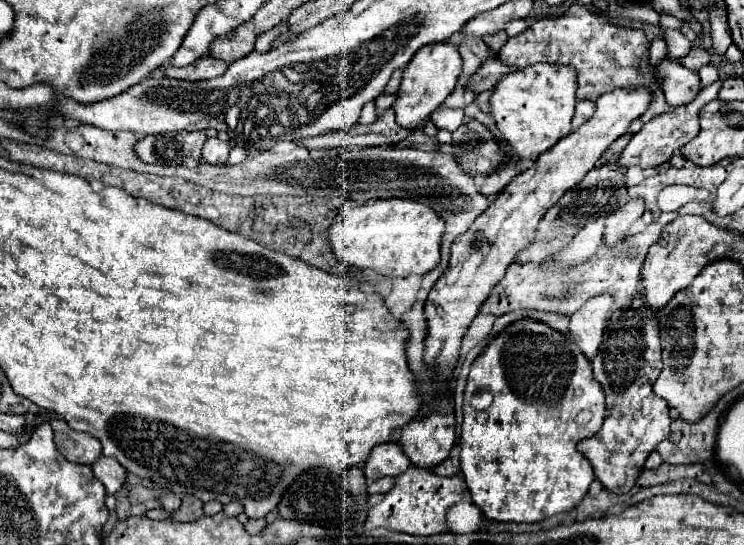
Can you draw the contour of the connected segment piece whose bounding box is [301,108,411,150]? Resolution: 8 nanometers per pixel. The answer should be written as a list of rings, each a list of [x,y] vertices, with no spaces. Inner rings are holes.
[[[385,110],[385,114],[375,120],[369,126],[363,124],[355,124],[349,132],[327,132],[321,136],[313,136],[313,138],[305,138],[301,140],[303,146],[307,148],[347,148],[347,150],[355,150],[355,148],[367,148],[367,146],[385,146],[385,144],[397,144],[401,140],[405,140],[411,132],[399,128],[395,124],[395,116],[393,110]]]

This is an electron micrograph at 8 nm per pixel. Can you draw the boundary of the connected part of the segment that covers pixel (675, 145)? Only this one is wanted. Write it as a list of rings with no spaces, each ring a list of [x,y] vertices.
[[[715,82],[715,84],[707,86],[707,88],[697,96],[695,102],[691,102],[691,104],[687,104],[687,106],[671,108],[669,112],[659,114],[659,116],[655,116],[653,120],[649,120],[649,122],[643,126],[643,130],[637,132],[637,134],[631,138],[631,142],[627,144],[627,148],[623,150],[623,154],[619,156],[617,164],[619,164],[621,168],[629,168],[629,166],[655,168],[655,166],[667,162],[667,160],[673,156],[675,150],[683,148],[683,144],[691,142],[691,140],[699,134],[699,112],[701,112],[701,108],[703,108],[705,104],[709,104],[711,100],[717,98],[719,90],[721,90],[721,82]]]

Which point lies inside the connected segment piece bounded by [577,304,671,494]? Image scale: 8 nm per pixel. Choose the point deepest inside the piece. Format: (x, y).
(636, 420)

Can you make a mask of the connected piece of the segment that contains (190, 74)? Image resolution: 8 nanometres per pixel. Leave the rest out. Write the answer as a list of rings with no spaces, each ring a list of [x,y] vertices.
[[[203,56],[197,60],[197,64],[185,66],[185,68],[167,68],[165,74],[169,78],[179,78],[179,80],[207,80],[221,76],[227,70],[227,62],[223,60],[213,60],[211,56]]]

